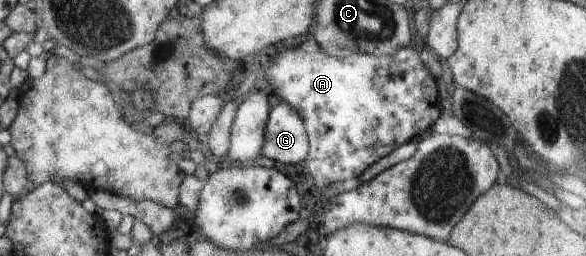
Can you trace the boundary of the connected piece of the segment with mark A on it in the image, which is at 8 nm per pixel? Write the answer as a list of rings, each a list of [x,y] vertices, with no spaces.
[[[411,45],[400,47],[393,56],[355,52],[339,58],[327,55],[321,49],[307,52],[299,47],[283,49],[274,58],[259,60],[258,72],[267,79],[270,92],[282,97],[303,120],[309,145],[304,159],[305,172],[313,176],[317,187],[323,189],[343,180],[358,178],[378,159],[432,130],[443,112],[442,101],[437,81],[419,55],[420,49]]]

